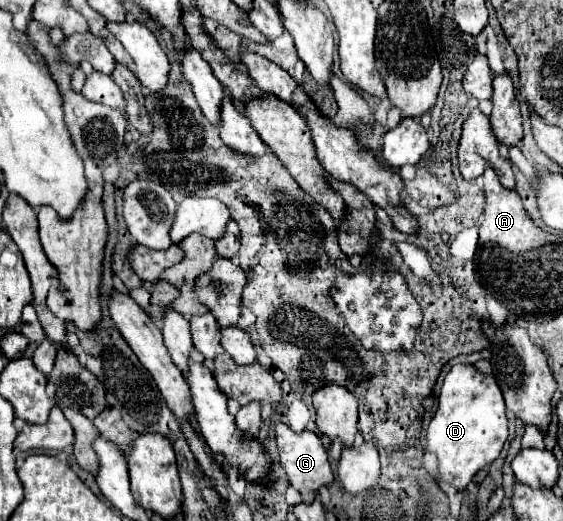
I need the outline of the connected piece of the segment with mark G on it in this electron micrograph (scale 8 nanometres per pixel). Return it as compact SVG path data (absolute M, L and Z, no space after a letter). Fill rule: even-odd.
M277 423L275 425L275 441L277 441L277 449L279 449L279 463L285 471L285 475L289 477L289 483L305 497L305 503L311 503L315 493L319 491L319 487L329 485L335 479L321 439L317 437L317 433L311 433L311 431L295 433L285 423Z

